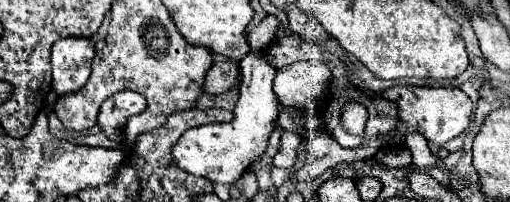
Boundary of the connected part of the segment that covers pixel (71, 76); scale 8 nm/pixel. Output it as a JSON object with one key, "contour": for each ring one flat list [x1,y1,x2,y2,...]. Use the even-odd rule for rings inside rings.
{"contour":[[66,37,52,45,52,87,58,95,84,87,96,45,90,37]]}

